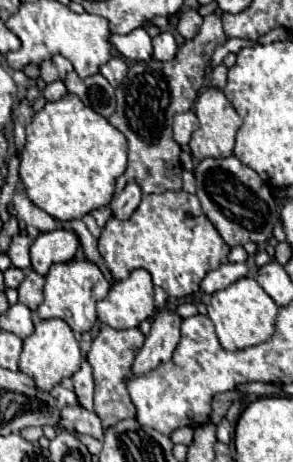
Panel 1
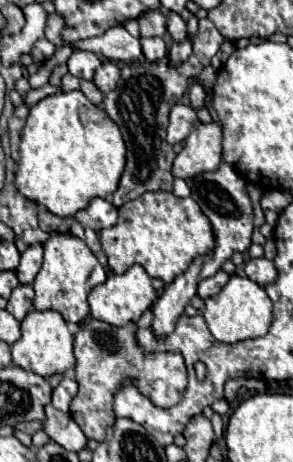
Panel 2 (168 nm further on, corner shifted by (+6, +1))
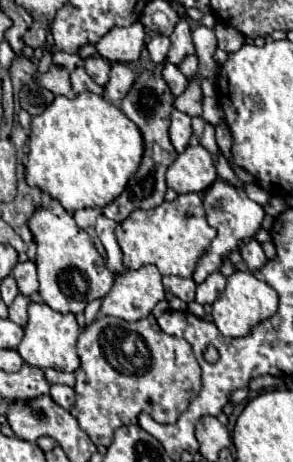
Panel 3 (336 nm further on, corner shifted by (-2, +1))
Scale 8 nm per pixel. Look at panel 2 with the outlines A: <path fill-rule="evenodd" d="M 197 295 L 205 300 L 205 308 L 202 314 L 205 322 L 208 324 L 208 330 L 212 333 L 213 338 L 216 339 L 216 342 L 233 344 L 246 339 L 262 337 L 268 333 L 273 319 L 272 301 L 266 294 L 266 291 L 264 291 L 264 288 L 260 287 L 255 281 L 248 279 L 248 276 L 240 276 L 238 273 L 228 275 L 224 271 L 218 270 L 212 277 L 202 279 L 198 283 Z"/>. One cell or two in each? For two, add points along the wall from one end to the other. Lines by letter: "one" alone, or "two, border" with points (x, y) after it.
A: two, border (230, 275), (218, 292), (204, 299)

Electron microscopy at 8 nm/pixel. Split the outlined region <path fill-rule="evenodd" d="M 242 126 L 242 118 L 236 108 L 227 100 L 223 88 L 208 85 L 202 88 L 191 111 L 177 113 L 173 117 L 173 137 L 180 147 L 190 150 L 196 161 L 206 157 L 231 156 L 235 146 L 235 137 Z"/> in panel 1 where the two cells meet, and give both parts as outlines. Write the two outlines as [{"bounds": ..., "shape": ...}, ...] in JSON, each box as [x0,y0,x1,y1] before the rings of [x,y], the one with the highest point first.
[{"bounds":[188,85,242,161],"shape":[[[215,85],[204,86],[192,110],[198,117],[199,127],[191,136],[188,150],[195,160],[200,161],[206,157],[231,156],[235,146],[236,134],[242,126],[242,118],[238,116],[238,112],[230,100],[227,100],[223,88],[217,88]]]},{"bounds":[173,110,198,149],"shape":[[[193,110],[175,114],[173,117],[174,141],[184,149],[188,148],[191,136],[198,127],[198,117]]]}]

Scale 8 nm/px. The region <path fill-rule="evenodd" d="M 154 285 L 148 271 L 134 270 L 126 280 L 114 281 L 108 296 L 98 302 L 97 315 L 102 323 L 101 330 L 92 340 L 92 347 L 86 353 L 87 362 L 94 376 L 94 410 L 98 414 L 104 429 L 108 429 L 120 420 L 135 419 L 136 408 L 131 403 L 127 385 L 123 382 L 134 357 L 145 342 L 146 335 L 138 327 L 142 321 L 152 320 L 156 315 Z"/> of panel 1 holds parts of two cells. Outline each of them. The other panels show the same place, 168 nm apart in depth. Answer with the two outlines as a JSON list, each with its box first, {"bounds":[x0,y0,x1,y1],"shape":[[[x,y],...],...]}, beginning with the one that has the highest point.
[{"bounds":[97,268,157,330],"shape":[[[143,268],[134,270],[126,280],[114,281],[108,291],[108,296],[97,304],[99,322],[110,326],[113,330],[128,330],[138,328],[142,321],[152,320],[157,311],[154,289],[149,272]]]},{"bounds":[86,325,146,429],"shape":[[[103,325],[98,335],[92,340],[92,347],[86,353],[87,362],[94,376],[94,410],[98,414],[104,429],[108,429],[120,420],[135,419],[136,408],[131,403],[127,385],[123,382],[129,368],[132,367],[134,357],[145,342],[146,335],[138,328],[128,330],[113,330],[110,326]]]}]

